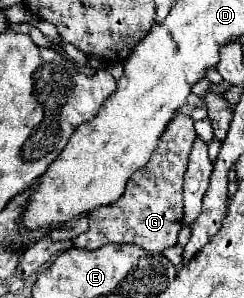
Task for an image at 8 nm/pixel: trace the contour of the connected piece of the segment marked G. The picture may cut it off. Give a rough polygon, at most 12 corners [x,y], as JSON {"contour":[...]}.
{"contour":[[176,115],[124,195],[90,215],[76,247],[162,253],[182,223],[196,139]]}

